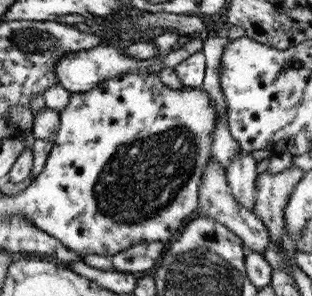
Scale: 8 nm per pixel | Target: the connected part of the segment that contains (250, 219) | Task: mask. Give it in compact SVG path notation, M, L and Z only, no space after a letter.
M210 154L204 170L202 170L202 176L200 176L200 184L198 186L198 204L196 204L197 216L206 216L224 226L228 227L239 236L242 240L242 244L251 253L262 254L268 246L268 231L266 231L266 226L264 223L254 215L250 210L242 208L238 202L234 202L232 194L226 184L224 170L220 164L214 162L214 156Z

